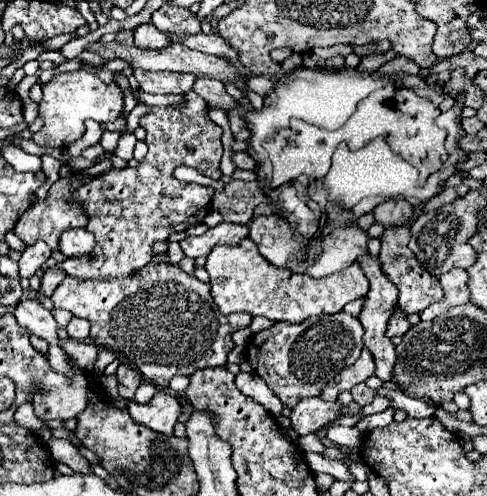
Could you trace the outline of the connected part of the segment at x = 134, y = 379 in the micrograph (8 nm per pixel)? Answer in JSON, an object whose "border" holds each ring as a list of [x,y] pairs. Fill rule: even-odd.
{"border":[[[126,364],[118,366],[116,378],[118,378],[118,392],[120,392],[120,396],[126,398],[126,400],[132,400],[132,396],[136,392],[136,388],[140,386],[142,378],[138,378],[138,374],[132,368],[128,368]]]}

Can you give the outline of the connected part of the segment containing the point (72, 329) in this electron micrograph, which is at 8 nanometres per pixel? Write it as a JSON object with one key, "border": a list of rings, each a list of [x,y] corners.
{"border":[[[72,318],[70,324],[66,326],[66,330],[68,330],[70,338],[82,342],[82,340],[86,340],[86,336],[88,336],[88,332],[90,332],[90,322],[84,320],[84,318]]]}

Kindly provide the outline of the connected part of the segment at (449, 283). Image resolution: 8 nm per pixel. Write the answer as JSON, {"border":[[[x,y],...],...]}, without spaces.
{"border":[[[454,268],[452,272],[444,272],[444,276],[440,276],[438,280],[440,280],[440,286],[444,290],[444,298],[438,304],[428,306],[424,312],[420,313],[422,321],[432,321],[436,316],[452,310],[454,306],[470,302],[470,294],[466,288],[466,280],[468,280],[466,270]]]}

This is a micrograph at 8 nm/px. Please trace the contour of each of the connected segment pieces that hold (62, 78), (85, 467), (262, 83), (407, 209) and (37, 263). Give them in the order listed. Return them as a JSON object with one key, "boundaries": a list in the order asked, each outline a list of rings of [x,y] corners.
{"boundaries":[[[[74,70],[54,76],[50,82],[42,84],[42,102],[38,104],[38,118],[42,118],[44,126],[42,130],[32,134],[32,142],[38,146],[50,146],[50,148],[64,148],[70,146],[74,140],[78,140],[84,134],[84,122],[88,118],[104,124],[110,120],[116,120],[120,116],[120,110],[124,106],[122,92],[118,86],[108,86],[94,74],[86,70]]],[[[50,440],[48,450],[50,450],[50,454],[56,462],[68,464],[74,472],[82,472],[82,474],[92,472],[90,462],[78,452],[78,448],[72,442],[68,442],[68,440]]],[[[252,76],[248,80],[248,86],[252,88],[252,92],[260,94],[262,98],[266,98],[274,90],[274,82],[270,78],[264,78],[264,76]]],[[[388,200],[388,202],[382,202],[374,208],[374,218],[384,228],[406,224],[412,216],[414,216],[412,204],[408,204],[406,200]]],[[[36,242],[32,246],[26,246],[20,258],[20,278],[32,278],[36,270],[42,268],[42,264],[50,258],[52,250],[44,242]]]]}

